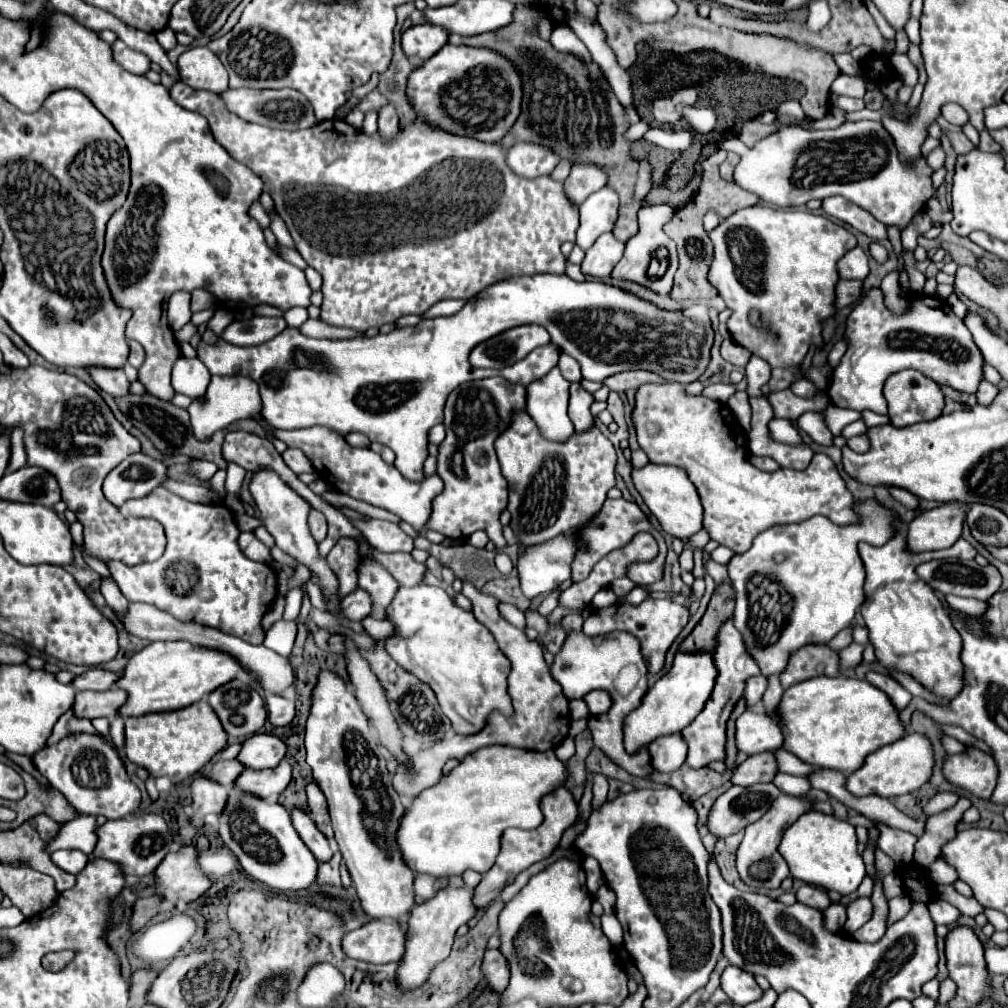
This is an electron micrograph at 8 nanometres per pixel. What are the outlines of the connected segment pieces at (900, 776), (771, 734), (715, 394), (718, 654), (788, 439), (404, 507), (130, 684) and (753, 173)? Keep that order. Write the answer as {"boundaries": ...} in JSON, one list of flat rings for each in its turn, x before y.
{"boundaries":[[[906,734,894,744,882,746,876,752,872,752,864,766,848,776,848,790,856,796,864,794,878,794,882,798,894,798,908,792,918,790,922,784,926,784,934,770,934,748,930,744,930,738,926,734]],[[746,710,736,720,736,746,740,752,748,756,760,754,766,750,782,748,784,736,776,720,772,720,766,712]],[[716,383,706,386,701,394,713,400,726,403,728,398,736,391,736,387,733,384]],[[728,620,718,636,718,646,714,648,714,660,716,660,716,668,718,668,718,678,716,678,716,686,712,690,712,696,708,698,704,710,692,720,692,724,688,724,682,734,684,740,688,744,688,758,686,764,690,768,704,768,710,762,724,762,726,760,726,722,736,706,736,702,742,698,744,694,744,686,746,680,760,674,758,666,754,664,754,660,750,658,750,654,746,652,746,646,742,642,740,632,734,628,732,620]],[[770,420,770,432,778,442,784,444,802,444,800,434,796,432,796,428,792,426,790,420]],[[310,426,300,430,274,430,272,436,276,440,282,440,288,448,300,448,306,454,306,458,312,462,316,474,328,484,332,484,334,490,396,514,400,520,408,522,418,534,422,534,422,528,426,526,432,514,432,500,444,488,442,480,436,474,420,482,412,482,404,478,396,470,396,466,386,464,376,452,372,452,370,448,350,446,342,434,326,426]],[[186,640,152,642,128,660,120,680,114,684,116,688,128,692,128,700,120,708,120,716,144,716,150,712,186,708,202,700,206,694,210,694,210,690,234,680,242,670,246,672,246,668,232,654,222,650,210,650]],[[844,122,836,130,804,130,798,126,790,126,762,138,754,148,746,148,738,138,730,138,726,140,726,150,734,150,742,156,740,164,734,170,736,184,756,194,760,200,780,208,802,206,814,198,824,200,830,196,844,196,878,218,878,222,882,222,884,226,896,226,898,230,904,230,914,214,922,212,926,208,926,202,936,194,936,188,932,186,932,168,928,166,926,158,920,156,912,162,902,162,892,136,880,122]]]}

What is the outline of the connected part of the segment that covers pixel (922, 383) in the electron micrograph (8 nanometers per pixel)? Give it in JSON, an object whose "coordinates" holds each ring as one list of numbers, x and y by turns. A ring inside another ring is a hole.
{"coordinates":[[902,370,892,374,884,384,884,396,888,400,890,424,896,428,906,428,918,422,934,420,942,414,942,408,944,408,944,394,940,386,916,370]]}

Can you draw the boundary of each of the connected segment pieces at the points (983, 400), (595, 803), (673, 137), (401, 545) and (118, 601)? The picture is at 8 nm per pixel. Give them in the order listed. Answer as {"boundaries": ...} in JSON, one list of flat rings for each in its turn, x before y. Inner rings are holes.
{"boundaries":[[[982,380,982,382,980,382,980,386,978,386,978,392,976,392,978,404,988,406,988,404,994,400,994,396,996,396,996,394,998,394,998,388,996,388,994,384,990,384,988,380]],[[594,774,594,786,592,786,592,792,594,792,594,798,592,798,592,810,598,810,604,802,606,802,606,794,608,794,608,780,602,776,602,774]],[[652,128,644,134,644,140,666,148,666,150,688,150,694,142,696,132,686,128,686,130,662,130,662,128]],[[369,519,358,520,354,526,368,538,374,548,382,552,412,552,414,544,408,534,404,534,398,524,386,520]],[[102,578,102,586,100,586,100,592,106,600,106,604,116,610,116,612,124,612,126,610,126,598,122,596,122,592,118,590,118,584,112,580,112,578]]]}

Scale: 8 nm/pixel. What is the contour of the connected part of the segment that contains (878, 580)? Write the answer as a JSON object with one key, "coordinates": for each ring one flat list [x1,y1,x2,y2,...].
{"coordinates":[[900,526,896,534,884,546,858,544,860,558,864,562,866,600,860,606,864,622,870,630,870,644,876,648,876,658,884,668,898,668,914,676,922,686,936,696,954,698,962,688,962,638,954,630,946,608,938,600,934,589,916,576,916,566,930,560,974,559,976,550,960,538,952,548,940,552,908,552,906,528]]}

